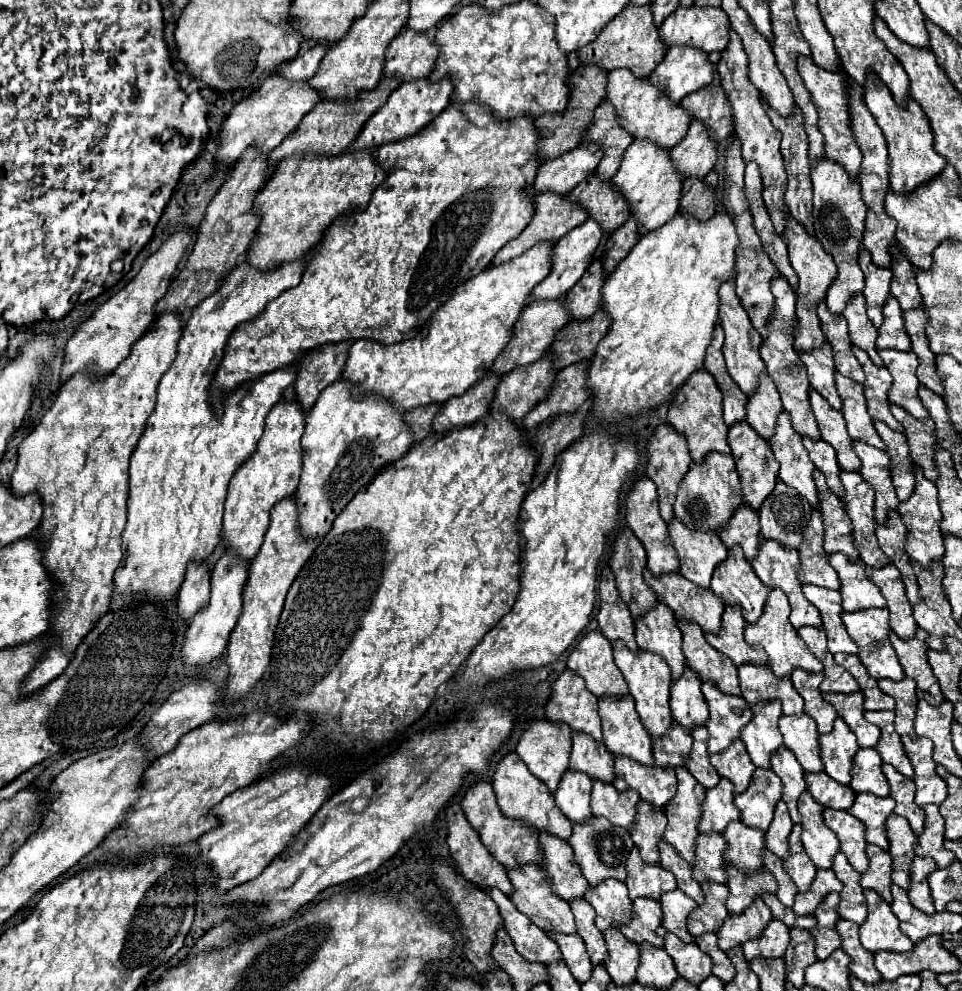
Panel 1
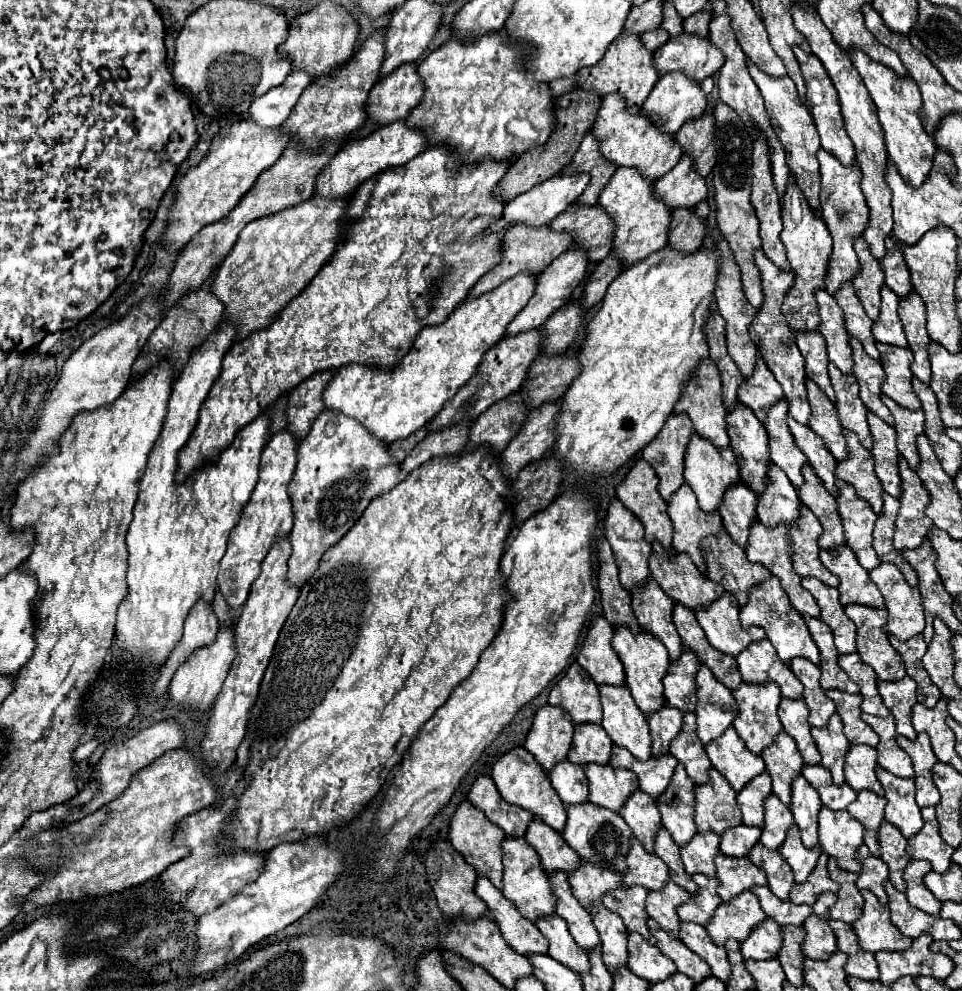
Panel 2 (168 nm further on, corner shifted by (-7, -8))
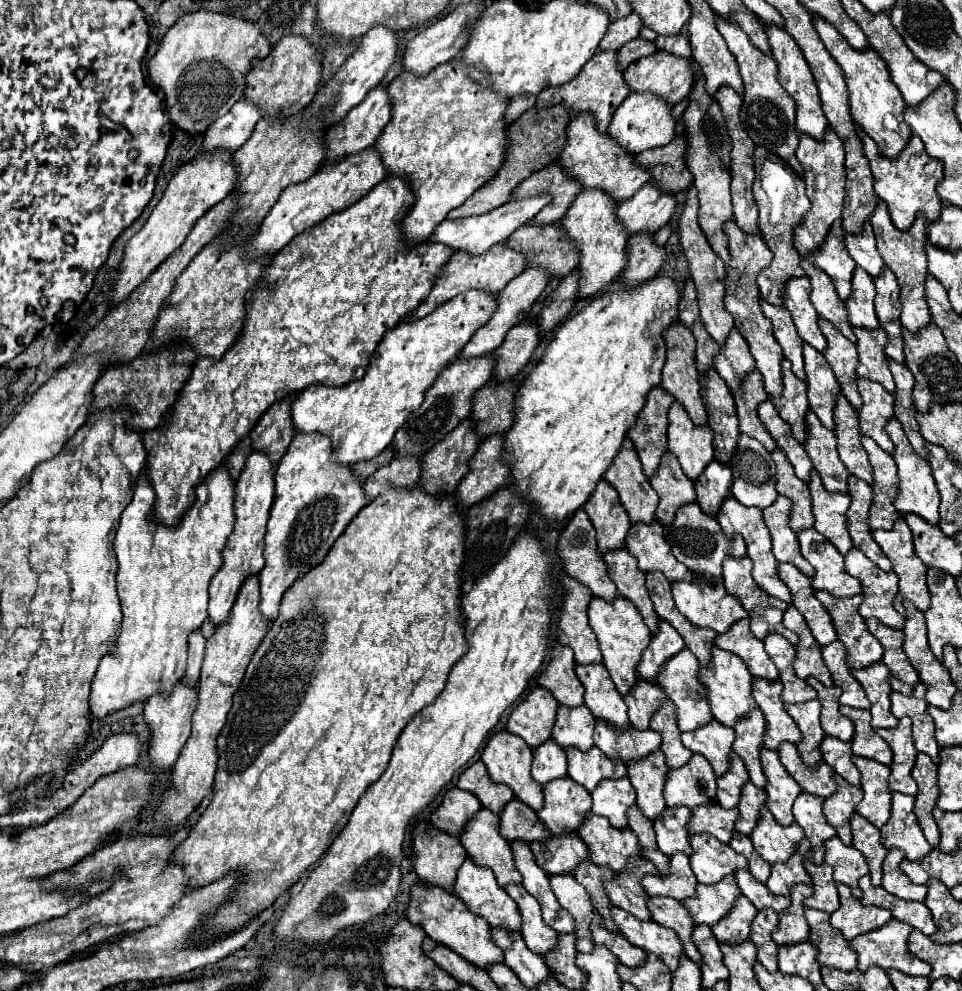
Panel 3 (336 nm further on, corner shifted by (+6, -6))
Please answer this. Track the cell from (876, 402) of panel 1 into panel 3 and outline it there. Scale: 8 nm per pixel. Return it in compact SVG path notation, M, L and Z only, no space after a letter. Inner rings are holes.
M819 318L819 328L821 328L823 336L827 338L827 350L823 350L823 356L833 370L843 396L849 400L851 406L859 408L861 396L859 396L857 384L855 384L855 368L857 368L855 344L849 342L839 330L829 326L829 322L825 322L825 318Z

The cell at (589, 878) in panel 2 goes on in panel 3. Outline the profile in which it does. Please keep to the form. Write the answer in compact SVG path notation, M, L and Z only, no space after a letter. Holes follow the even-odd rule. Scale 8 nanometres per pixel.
M577 832L551 836L549 842L533 842L531 852L547 874L573 874L583 860L589 860L589 850Z

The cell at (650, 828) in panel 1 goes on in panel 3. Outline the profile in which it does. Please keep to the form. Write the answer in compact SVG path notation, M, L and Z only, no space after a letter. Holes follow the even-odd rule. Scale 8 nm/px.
M611 778L597 784L593 796L593 814L609 818L615 828L627 828L627 810L635 804L635 790L629 778Z

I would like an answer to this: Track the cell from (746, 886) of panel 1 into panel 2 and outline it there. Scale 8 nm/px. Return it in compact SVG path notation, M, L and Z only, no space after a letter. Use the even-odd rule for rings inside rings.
M718 854L716 872L720 880L718 894L724 902L730 902L744 890L768 884L766 874L758 866L754 866L748 858L728 858L724 854Z

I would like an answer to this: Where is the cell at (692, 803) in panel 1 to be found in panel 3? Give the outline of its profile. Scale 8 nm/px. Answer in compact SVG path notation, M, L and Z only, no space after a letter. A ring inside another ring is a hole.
M661 750L657 754L649 754L649 758L641 758L641 762L629 762L627 778L633 782L637 794L637 806L647 818L657 818L663 808L663 784L667 776L667 764Z

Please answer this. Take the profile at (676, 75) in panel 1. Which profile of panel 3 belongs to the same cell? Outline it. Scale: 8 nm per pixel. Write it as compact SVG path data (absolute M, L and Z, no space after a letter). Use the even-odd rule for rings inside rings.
M631 92L625 98L625 102L617 108L617 112L613 114L613 120L609 124L609 134L619 146L623 146L623 150L627 150L631 156L635 156L649 148L667 146L675 136L675 124L677 124L677 120L671 116L671 108L667 106L665 100L661 100L649 92L645 92L645 94Z

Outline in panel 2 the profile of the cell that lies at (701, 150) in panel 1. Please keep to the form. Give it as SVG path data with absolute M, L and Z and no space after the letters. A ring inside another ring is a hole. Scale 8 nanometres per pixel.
M686 154L680 162L666 174L662 180L656 180L656 192L664 198L664 202L674 208L694 208L698 202L706 200L708 186L706 178L694 172L694 164L686 160Z

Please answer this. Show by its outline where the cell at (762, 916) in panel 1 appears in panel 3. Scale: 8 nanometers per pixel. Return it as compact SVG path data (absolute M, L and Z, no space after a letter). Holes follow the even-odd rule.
M729 874L729 878L723 878L713 886L697 884L697 894L693 898L685 898L685 902L681 904L685 906L685 910L689 910L695 924L711 926L731 910L739 894L741 892L735 884L735 878L733 874Z

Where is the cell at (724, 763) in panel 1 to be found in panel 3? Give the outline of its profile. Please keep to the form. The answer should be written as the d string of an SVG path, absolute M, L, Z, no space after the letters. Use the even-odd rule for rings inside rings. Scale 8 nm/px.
M713 718L713 722L707 722L705 726L691 730L689 734L681 732L681 742L691 752L703 754L707 758L707 762L713 766L715 774L721 776L721 774L725 774L725 770L729 770L727 756L731 752L733 736L735 736L733 728L721 726L721 722L717 722Z

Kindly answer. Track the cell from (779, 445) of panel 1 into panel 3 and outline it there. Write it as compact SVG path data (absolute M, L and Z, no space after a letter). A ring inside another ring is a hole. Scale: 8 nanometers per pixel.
M757 370L749 372L747 378L743 378L743 384L739 386L739 390L733 392L733 398L735 398L739 430L749 434L751 438L759 440L767 450L773 450L773 446L777 446L777 444L773 442L773 438L769 436L769 432L765 430L761 420L757 420L757 404L769 398L761 384L761 374Z

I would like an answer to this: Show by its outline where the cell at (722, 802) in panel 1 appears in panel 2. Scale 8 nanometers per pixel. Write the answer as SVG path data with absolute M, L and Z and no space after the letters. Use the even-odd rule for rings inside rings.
M710 768L710 782L704 786L696 786L696 818L698 832L726 832L726 828L734 828L742 824L742 814L736 802L736 792L730 788L728 780L714 768Z

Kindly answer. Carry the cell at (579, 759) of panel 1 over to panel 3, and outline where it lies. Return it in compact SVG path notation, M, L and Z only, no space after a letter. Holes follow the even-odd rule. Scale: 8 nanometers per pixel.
M585 704L575 708L559 706L551 738L563 748L577 746L579 750L589 750L593 746L593 728L595 718Z

